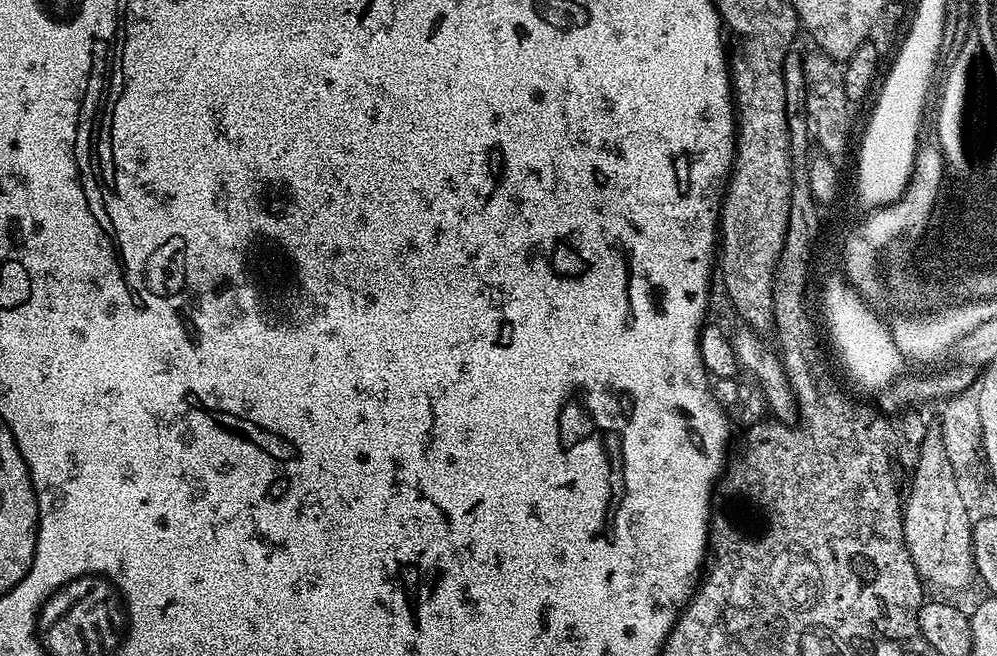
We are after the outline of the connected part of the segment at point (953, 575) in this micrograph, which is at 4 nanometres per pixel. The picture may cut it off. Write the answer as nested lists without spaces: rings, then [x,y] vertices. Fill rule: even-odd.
[[[939,427],[928,429],[925,440],[918,447],[918,453],[920,457],[912,472],[912,489],[906,492],[902,500],[906,546],[917,574],[931,591],[933,588],[936,594],[960,592],[970,587],[976,576],[976,559],[972,553],[974,520],[968,517],[968,504],[956,481],[958,469],[947,457]]]

